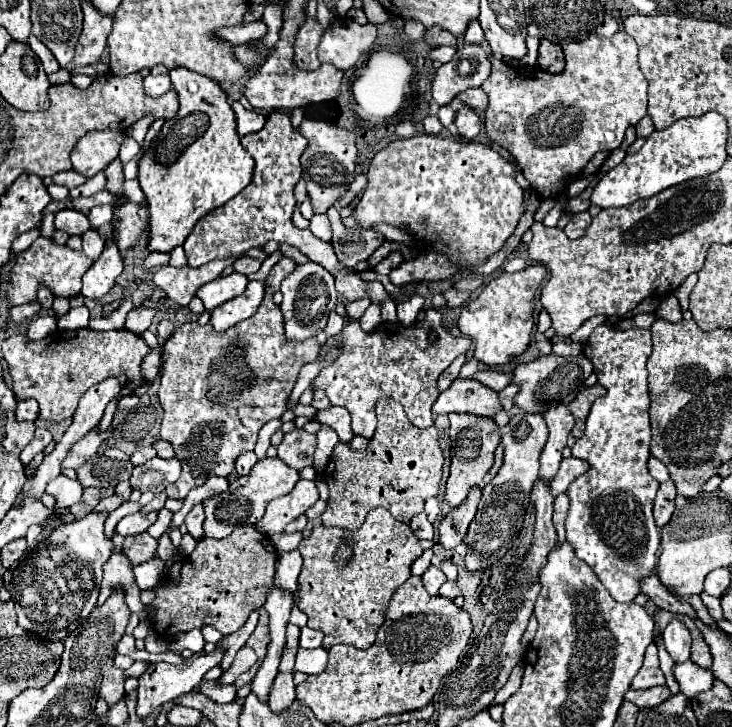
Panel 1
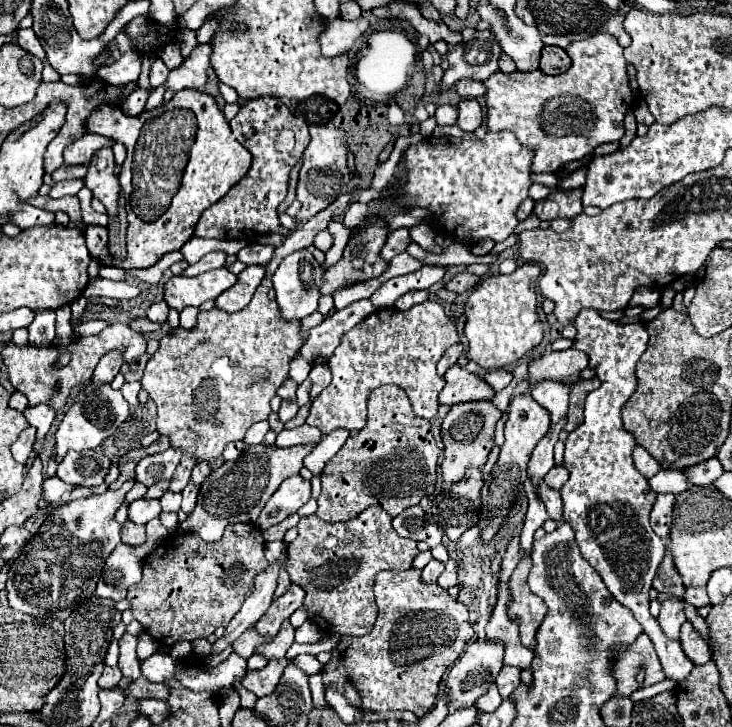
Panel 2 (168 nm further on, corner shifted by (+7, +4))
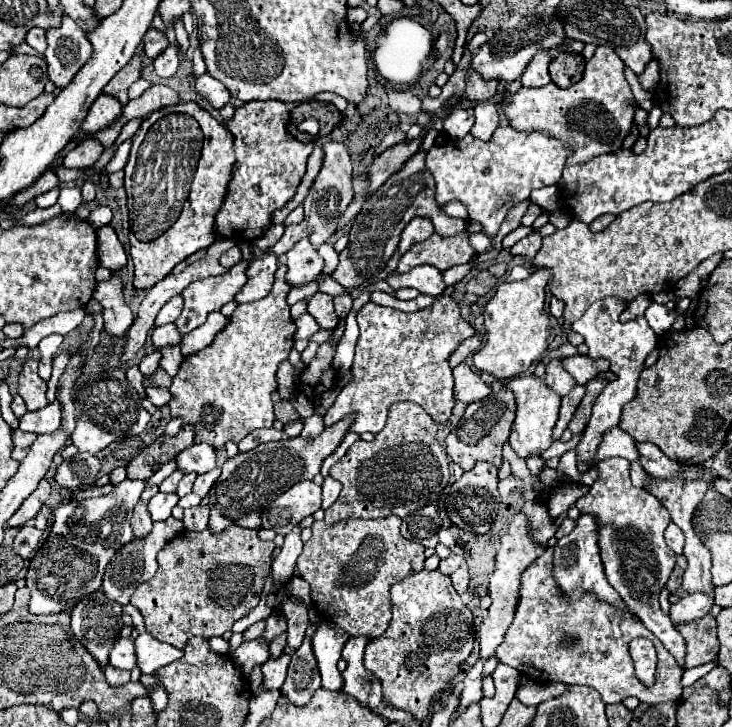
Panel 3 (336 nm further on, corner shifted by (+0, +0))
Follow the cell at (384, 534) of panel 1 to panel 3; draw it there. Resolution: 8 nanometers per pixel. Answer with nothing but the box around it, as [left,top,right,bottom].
[297,517,423,637]

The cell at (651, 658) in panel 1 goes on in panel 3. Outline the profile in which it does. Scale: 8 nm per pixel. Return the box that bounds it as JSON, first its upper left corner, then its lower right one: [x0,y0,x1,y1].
[495,547,683,703]

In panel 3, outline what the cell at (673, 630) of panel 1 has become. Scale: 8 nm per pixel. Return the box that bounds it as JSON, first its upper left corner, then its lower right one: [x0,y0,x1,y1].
[671,593,713,625]

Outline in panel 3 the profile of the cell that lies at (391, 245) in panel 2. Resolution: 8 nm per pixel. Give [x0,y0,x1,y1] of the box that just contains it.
[399,217,433,255]

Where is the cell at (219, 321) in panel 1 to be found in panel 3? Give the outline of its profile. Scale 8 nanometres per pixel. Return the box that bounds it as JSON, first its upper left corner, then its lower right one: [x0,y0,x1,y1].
[235,255,277,303]

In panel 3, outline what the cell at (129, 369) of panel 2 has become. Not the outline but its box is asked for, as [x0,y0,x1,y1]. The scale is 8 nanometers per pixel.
[143,367,171,387]

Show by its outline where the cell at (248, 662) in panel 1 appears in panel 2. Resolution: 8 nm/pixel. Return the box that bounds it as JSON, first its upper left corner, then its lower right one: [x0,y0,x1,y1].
[234,627,272,659]

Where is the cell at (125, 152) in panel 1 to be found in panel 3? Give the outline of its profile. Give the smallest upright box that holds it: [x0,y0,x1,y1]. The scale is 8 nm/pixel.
[87,141,131,176]

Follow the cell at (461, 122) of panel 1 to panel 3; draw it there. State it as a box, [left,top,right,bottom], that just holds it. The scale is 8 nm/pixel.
[471,101,499,141]

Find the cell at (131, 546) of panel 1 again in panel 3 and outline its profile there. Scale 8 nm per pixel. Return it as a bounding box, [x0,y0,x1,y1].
[131,503,153,537]

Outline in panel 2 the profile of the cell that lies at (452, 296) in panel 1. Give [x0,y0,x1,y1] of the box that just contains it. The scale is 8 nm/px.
[446,271,480,293]

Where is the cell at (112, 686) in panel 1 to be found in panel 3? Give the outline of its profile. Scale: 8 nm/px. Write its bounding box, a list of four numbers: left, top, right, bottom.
[105,665,129,687]

